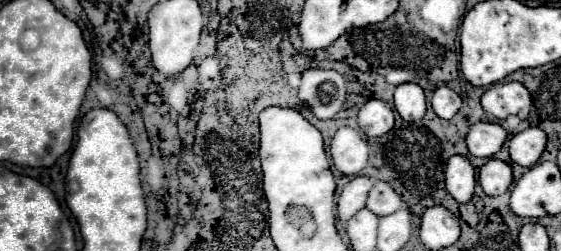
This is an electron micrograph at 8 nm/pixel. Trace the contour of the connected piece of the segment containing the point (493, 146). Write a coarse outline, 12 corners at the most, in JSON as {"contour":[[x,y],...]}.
{"contour":[[475,123],[465,137],[473,157],[489,159],[507,133],[499,123]]}

